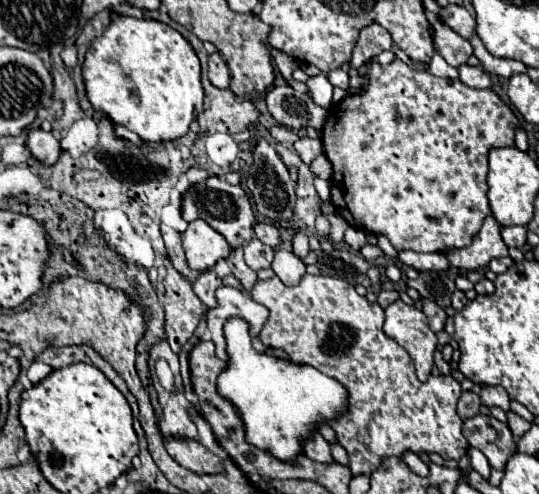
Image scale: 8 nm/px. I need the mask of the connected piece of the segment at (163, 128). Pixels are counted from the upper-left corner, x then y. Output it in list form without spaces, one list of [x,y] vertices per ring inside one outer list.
[[[130,16],[116,18],[104,34],[94,38],[90,44],[82,66],[82,76],[92,108],[110,116],[114,124],[136,132],[144,142],[166,142],[186,136],[190,122],[204,110],[200,60],[196,52],[180,32],[156,20],[138,20]]]

